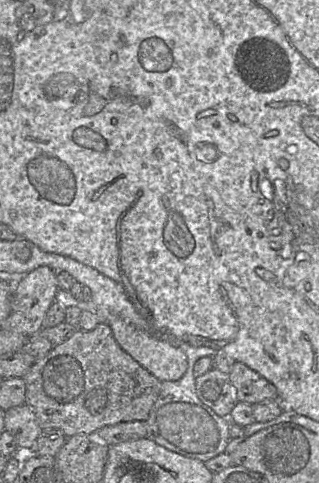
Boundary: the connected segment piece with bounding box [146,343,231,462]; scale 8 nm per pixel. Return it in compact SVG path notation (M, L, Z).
M182 343L179 348L187 355L187 371L177 381L161 382L160 395L146 421L147 438L170 451L206 462L225 452L231 439L230 419L217 415L199 399L196 392L195 362L203 356L215 356L217 350L206 346L191 346L187 343Z

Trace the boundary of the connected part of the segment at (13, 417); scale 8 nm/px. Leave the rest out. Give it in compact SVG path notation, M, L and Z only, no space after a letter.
M26 404L5 411L4 430L12 434L18 448L33 448L42 428L34 411Z

